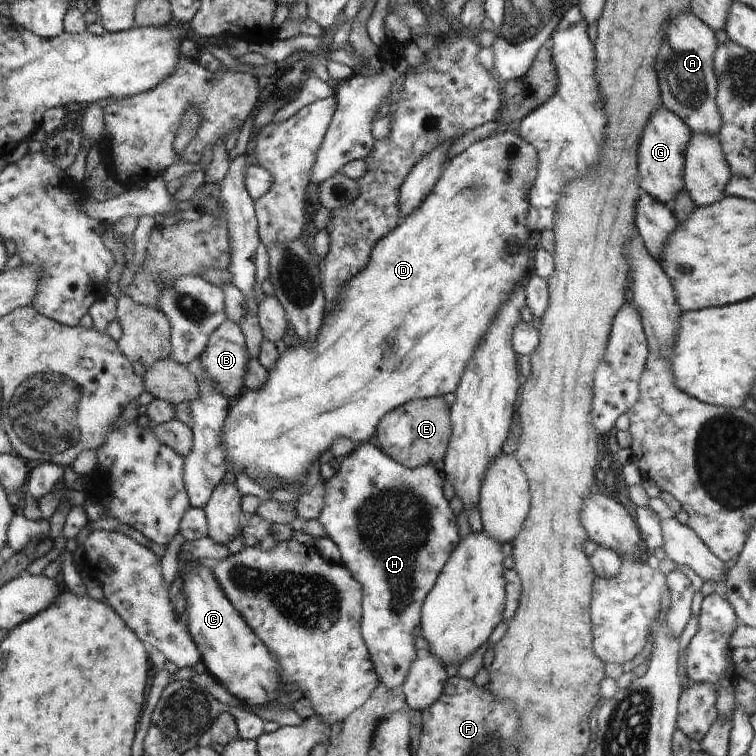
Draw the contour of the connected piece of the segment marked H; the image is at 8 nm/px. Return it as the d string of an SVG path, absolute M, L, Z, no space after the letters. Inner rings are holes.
M368 440L358 444L323 485L326 496L321 516L317 520L338 546L341 563L362 586L362 637L370 650L379 682L388 690L400 689L416 658L412 646L412 628L421 622L423 602L434 588L438 574L456 544L460 542L454 514L448 500L444 498L444 480L434 470L434 465L422 465L415 469L405 467L382 451L373 440Z

